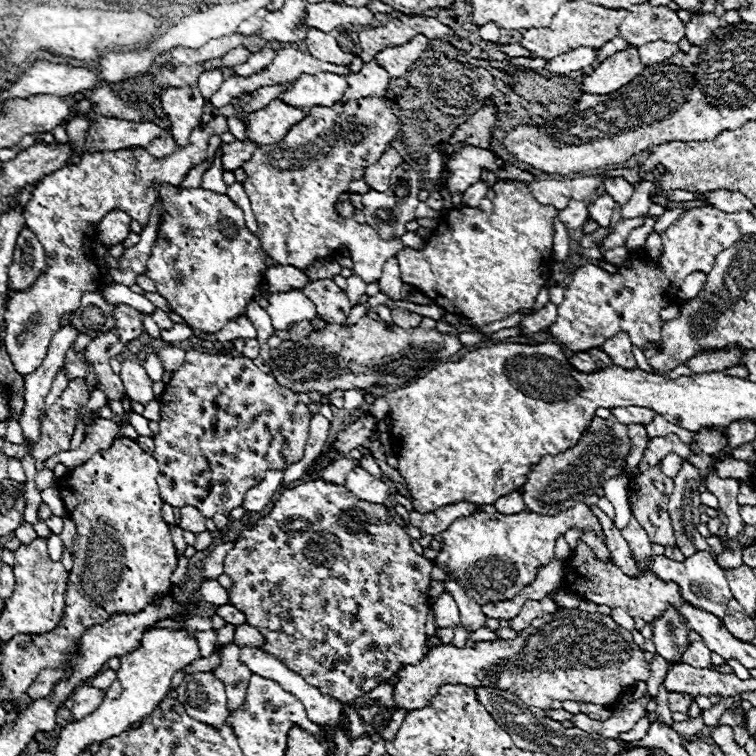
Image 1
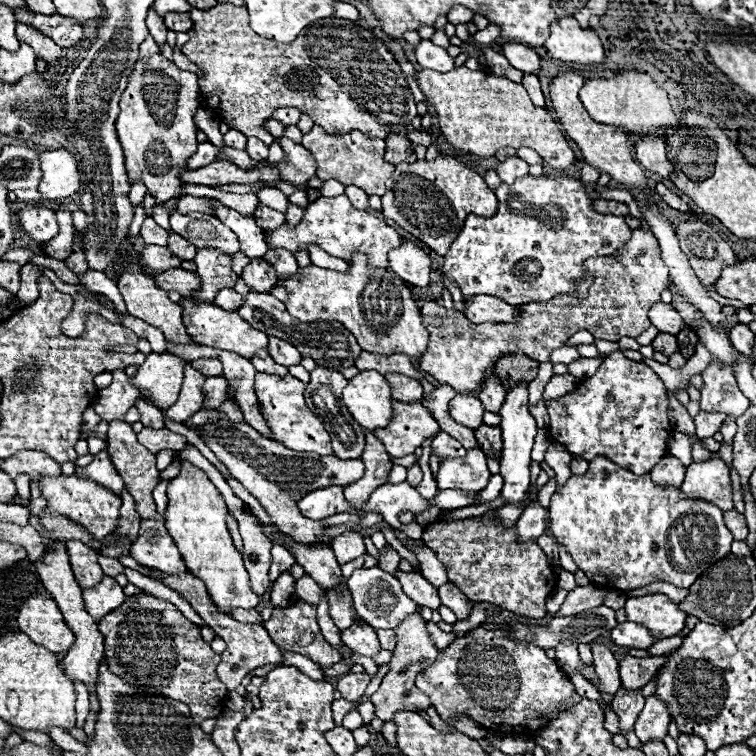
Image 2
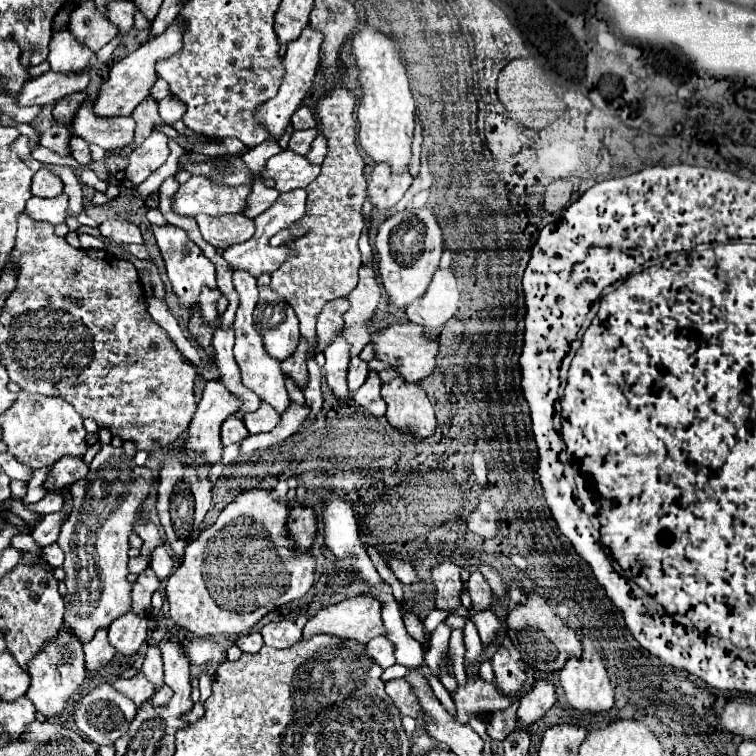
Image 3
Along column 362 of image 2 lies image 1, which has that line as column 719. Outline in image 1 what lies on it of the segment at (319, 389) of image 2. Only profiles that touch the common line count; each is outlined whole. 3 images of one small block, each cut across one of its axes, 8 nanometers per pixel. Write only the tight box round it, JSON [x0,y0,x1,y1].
[690,428,724,456]

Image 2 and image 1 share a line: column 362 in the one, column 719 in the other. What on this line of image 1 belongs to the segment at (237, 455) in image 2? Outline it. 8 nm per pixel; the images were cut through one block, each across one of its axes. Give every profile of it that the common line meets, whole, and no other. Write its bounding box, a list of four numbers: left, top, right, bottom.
[716,458,748,482]

